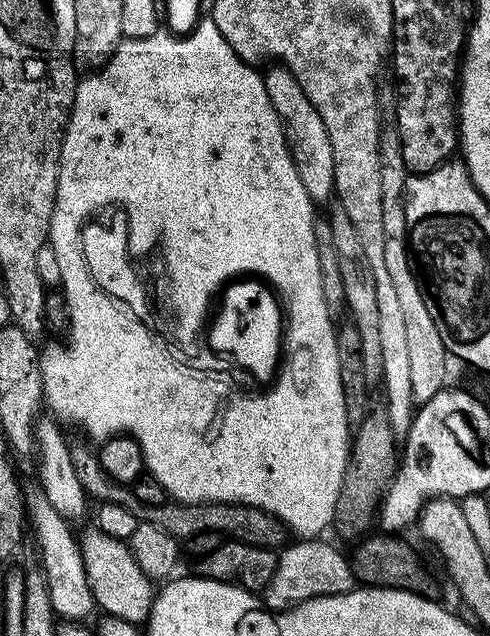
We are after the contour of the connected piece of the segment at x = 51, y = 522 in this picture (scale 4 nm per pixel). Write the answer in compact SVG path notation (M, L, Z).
M36 492L32 498L30 496L26 506L30 530L31 533L33 530L36 538L36 550L49 588L54 614L64 620L86 620L84 618L90 617L92 610L97 609L97 604L87 582L79 541L70 532L71 525L66 518L58 516L58 512L43 493Z

